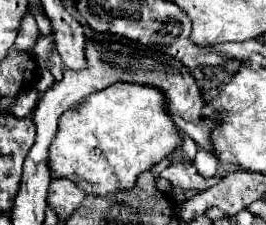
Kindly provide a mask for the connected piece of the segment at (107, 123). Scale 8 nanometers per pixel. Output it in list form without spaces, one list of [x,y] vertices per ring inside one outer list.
[[[117,83],[85,97],[59,117],[47,163],[53,179],[69,179],[87,195],[105,197],[133,189],[139,173],[149,171],[179,145],[181,137],[167,115],[159,89]]]

